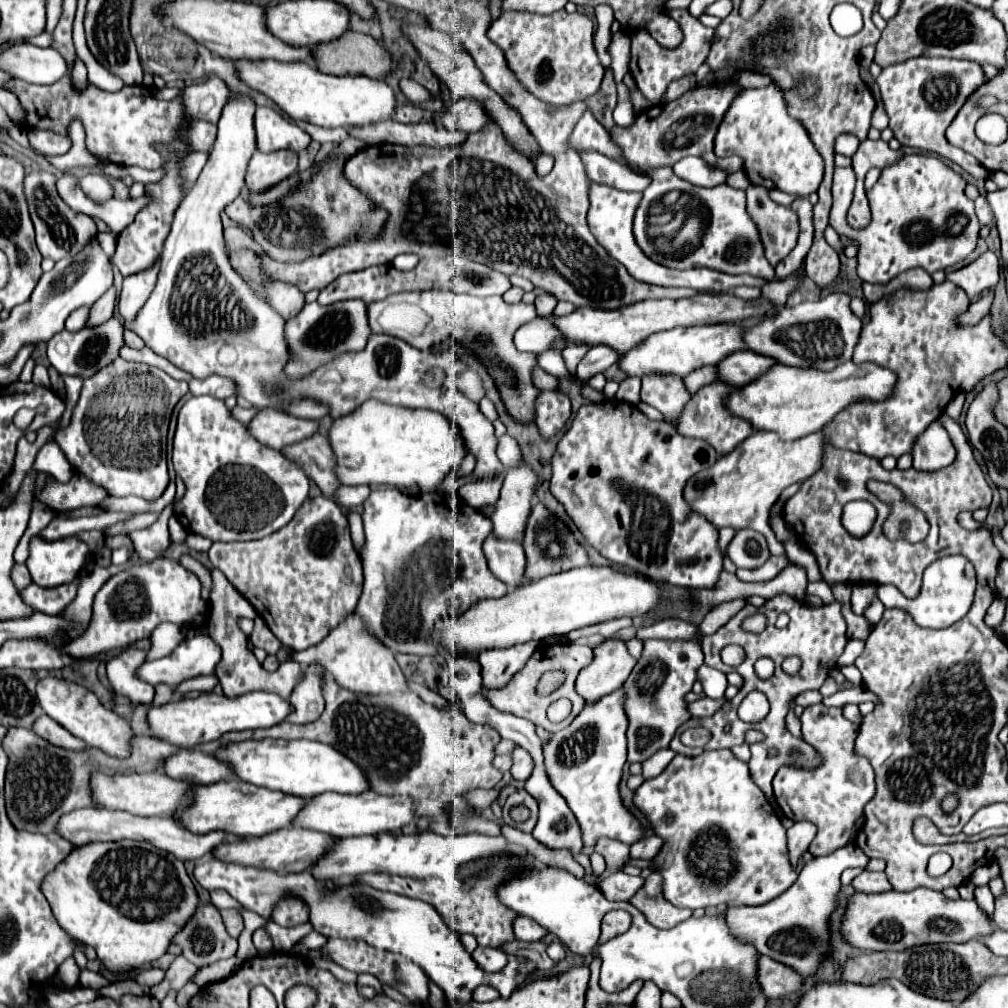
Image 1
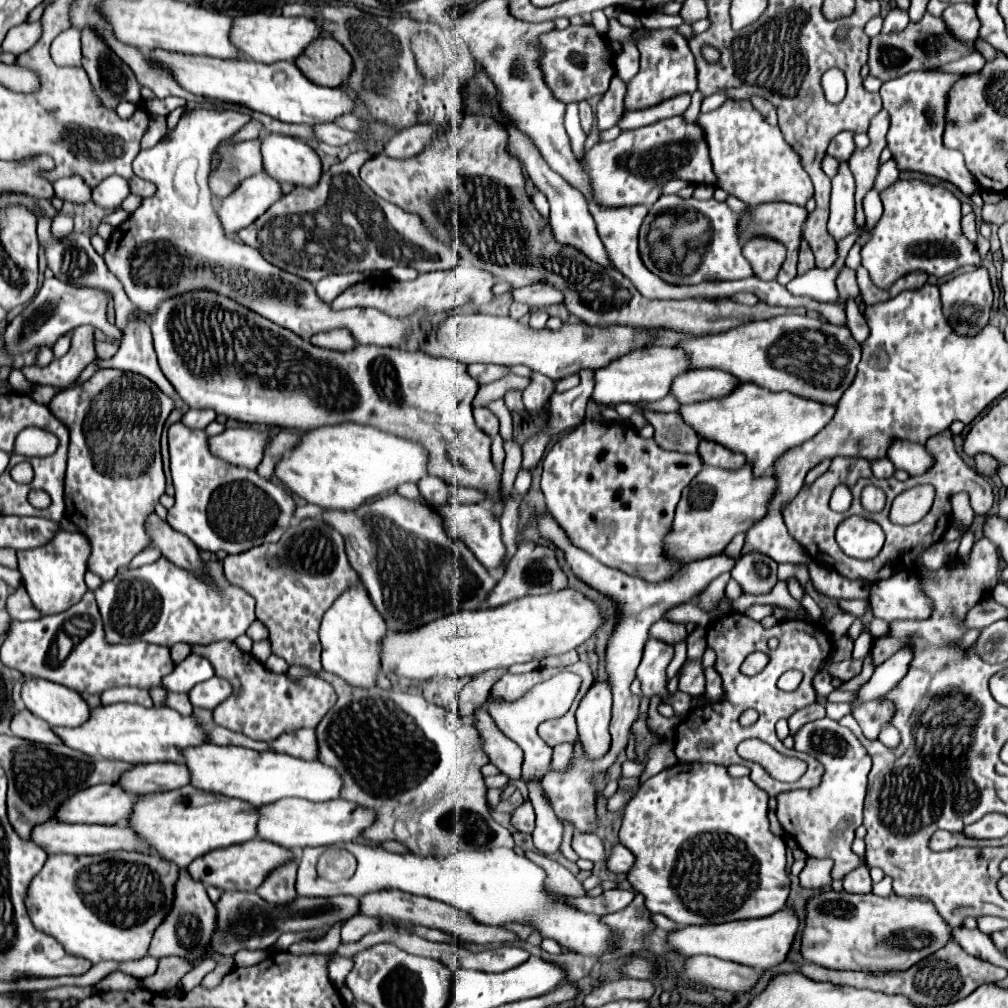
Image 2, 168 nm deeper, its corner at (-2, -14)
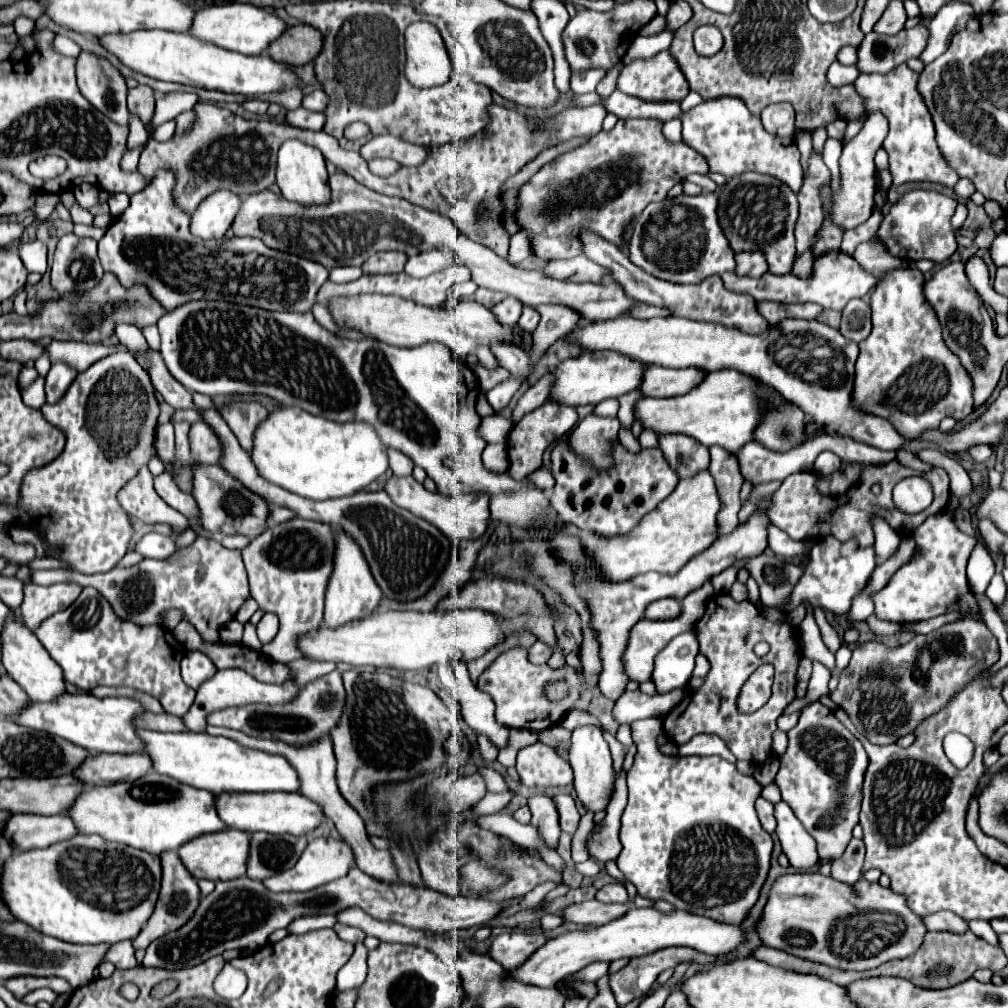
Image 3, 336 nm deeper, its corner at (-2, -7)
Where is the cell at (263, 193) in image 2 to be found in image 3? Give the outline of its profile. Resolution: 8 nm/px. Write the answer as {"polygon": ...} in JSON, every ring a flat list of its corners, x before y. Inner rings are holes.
{"polygon":[[226,189,206,197,192,215,192,233,204,239,220,239,232,227,234,217,238,215,242,199]]}

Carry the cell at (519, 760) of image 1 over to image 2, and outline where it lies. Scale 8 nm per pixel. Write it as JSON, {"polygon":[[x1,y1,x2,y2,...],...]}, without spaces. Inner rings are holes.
{"polygon":[[486,706,474,710,474,728,480,732,480,742,484,744,484,752,488,752,490,762,496,764,510,780,520,780,522,750,518,744,508,740,500,728,496,728,496,722,488,714]]}

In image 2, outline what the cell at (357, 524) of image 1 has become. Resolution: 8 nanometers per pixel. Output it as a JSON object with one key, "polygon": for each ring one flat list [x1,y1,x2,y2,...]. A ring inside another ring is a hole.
{"polygon":[[354,422,338,424,338,426,320,426,312,428,304,434,300,434,300,444,292,448,292,452,276,464,274,478,288,488,292,494,304,498,310,504,316,504,326,510,356,510,362,502,382,496,388,492,394,492,398,484,402,482,418,482,422,476,426,476,426,464,428,454,424,448,420,448,418,442,404,440,386,432,380,432,374,426,362,426]]}

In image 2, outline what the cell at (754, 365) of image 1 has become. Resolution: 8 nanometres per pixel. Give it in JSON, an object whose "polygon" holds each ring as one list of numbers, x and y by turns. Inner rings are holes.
{"polygon":[[690,370,672,380,672,396,680,404,692,404,728,396,736,388,736,378,722,370]]}

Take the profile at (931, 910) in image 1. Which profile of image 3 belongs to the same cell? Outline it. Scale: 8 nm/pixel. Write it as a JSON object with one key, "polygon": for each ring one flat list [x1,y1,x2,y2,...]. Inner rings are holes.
{"polygon":[[792,873,778,877,774,883,758,931,768,947,844,971,864,971,876,969,892,959,910,957,922,945,928,929,924,919,908,907,908,899,902,893,894,893,890,887,882,887,880,883,870,883,866,879,846,885,832,877,824,877,822,873]]}

